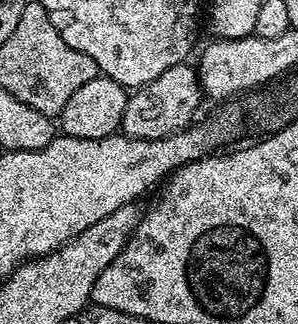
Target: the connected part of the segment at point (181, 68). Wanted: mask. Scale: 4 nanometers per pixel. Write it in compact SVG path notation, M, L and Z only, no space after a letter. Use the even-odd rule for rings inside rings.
M188 62L171 65L171 69L159 73L155 81L136 88L129 95L121 131L132 139L166 139L176 131L184 131L194 122L193 114L196 113L201 99L203 100L203 92L197 78L196 66Z

